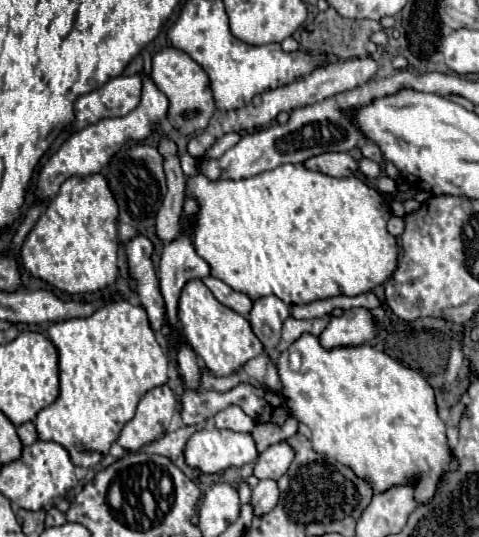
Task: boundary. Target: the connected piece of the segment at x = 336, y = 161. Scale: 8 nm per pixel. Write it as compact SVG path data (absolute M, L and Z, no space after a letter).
M325 152L303 162L305 168L323 172L327 176L353 176L357 172L357 162L347 152Z

